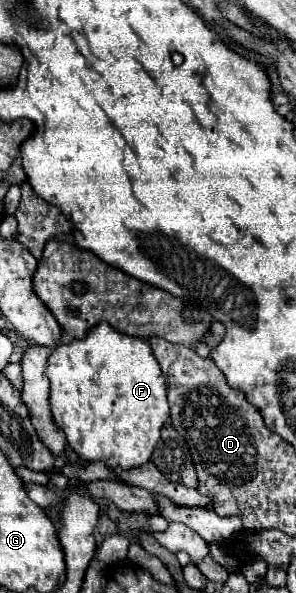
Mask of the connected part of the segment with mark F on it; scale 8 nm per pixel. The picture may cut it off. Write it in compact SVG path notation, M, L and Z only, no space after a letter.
M99 323L83 339L61 343L47 359L45 377L51 383L49 405L57 427L67 435L71 449L85 461L103 461L107 467L133 469L149 461L161 427L169 419L165 397L165 377L151 351L149 341L115 331L109 323Z

